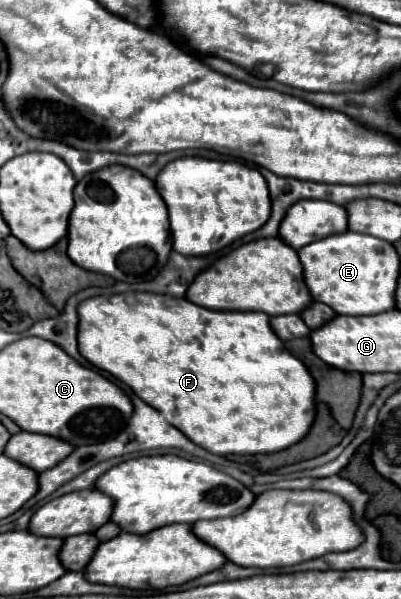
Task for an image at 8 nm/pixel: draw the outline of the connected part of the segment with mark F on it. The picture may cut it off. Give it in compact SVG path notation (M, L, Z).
M149 292L95 296L79 304L79 348L97 368L133 388L191 442L213 454L273 454L307 436L315 422L315 380L273 332L265 312L221 312Z

